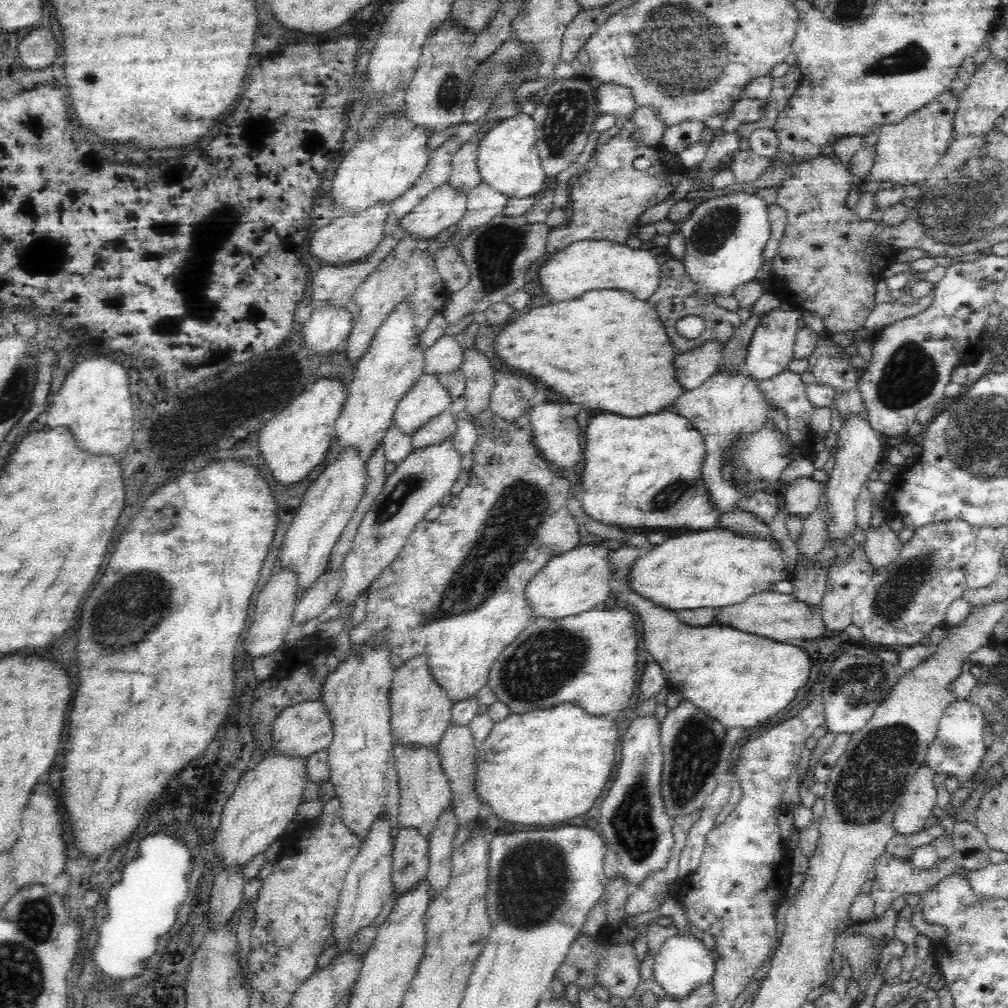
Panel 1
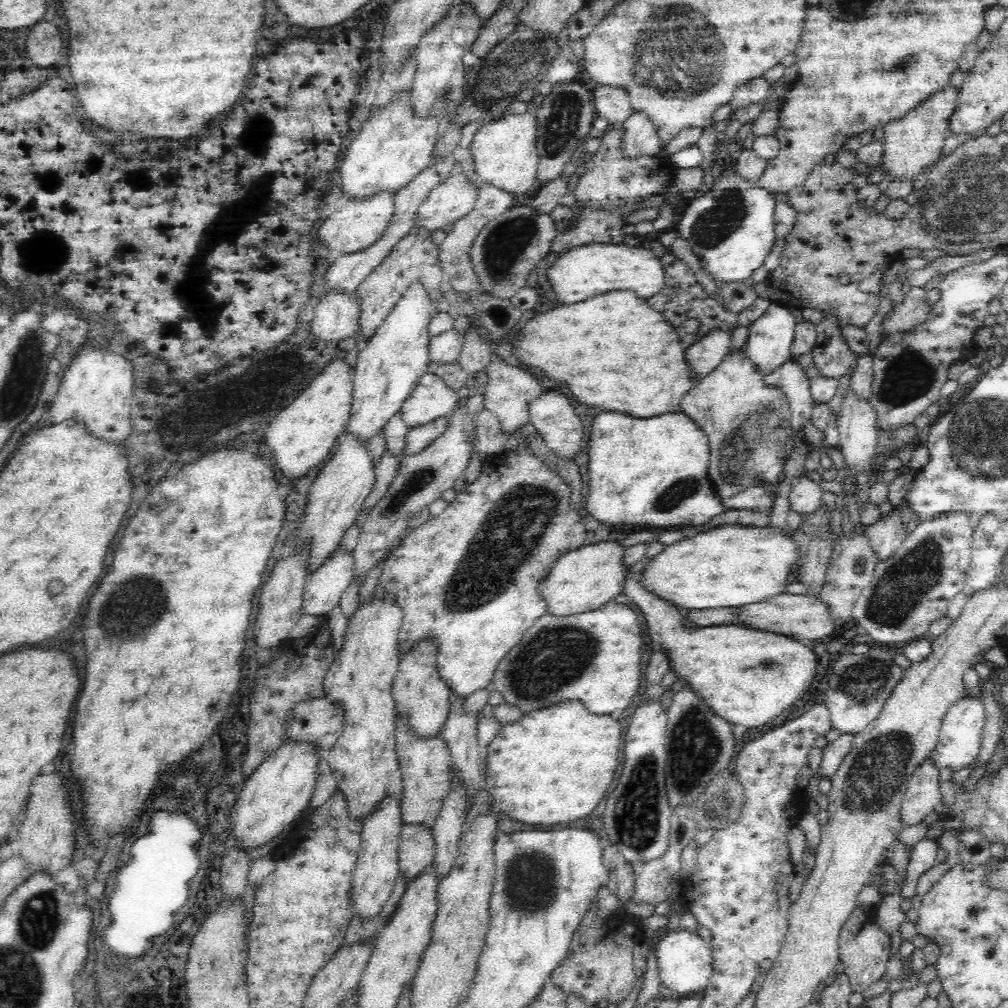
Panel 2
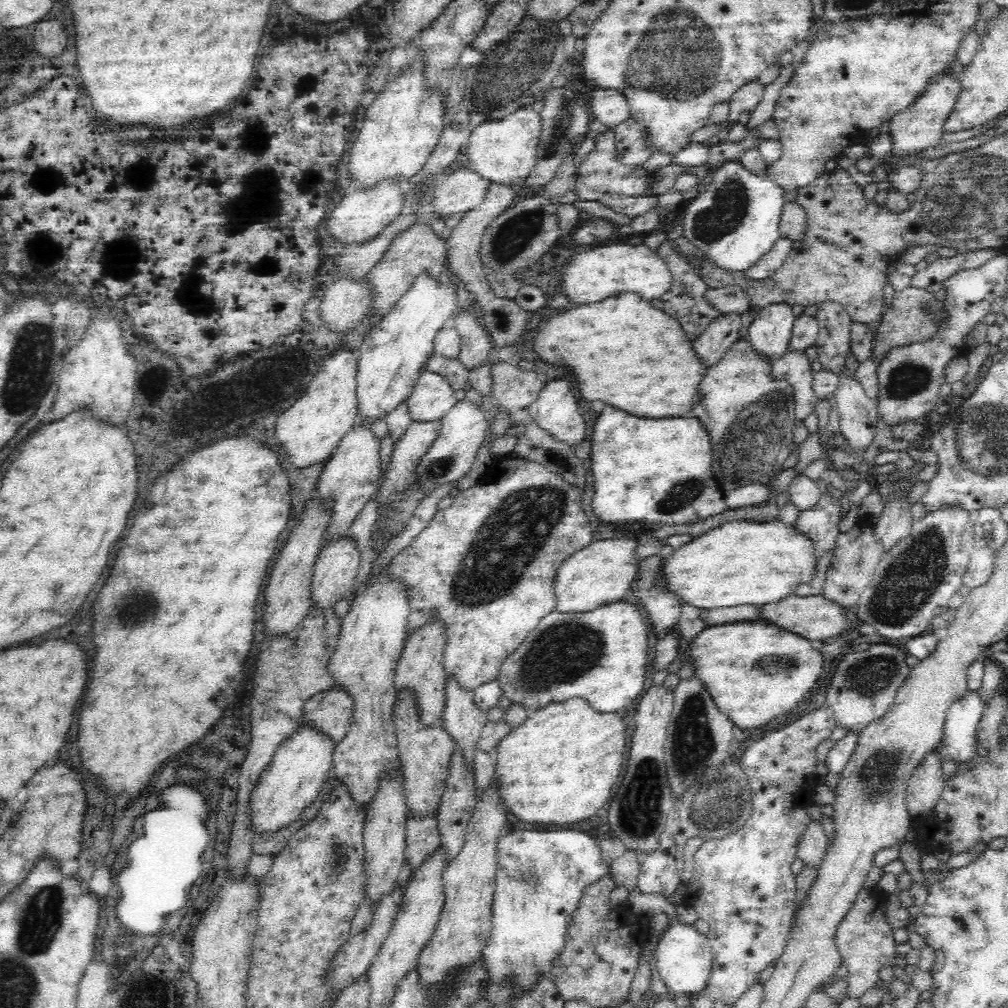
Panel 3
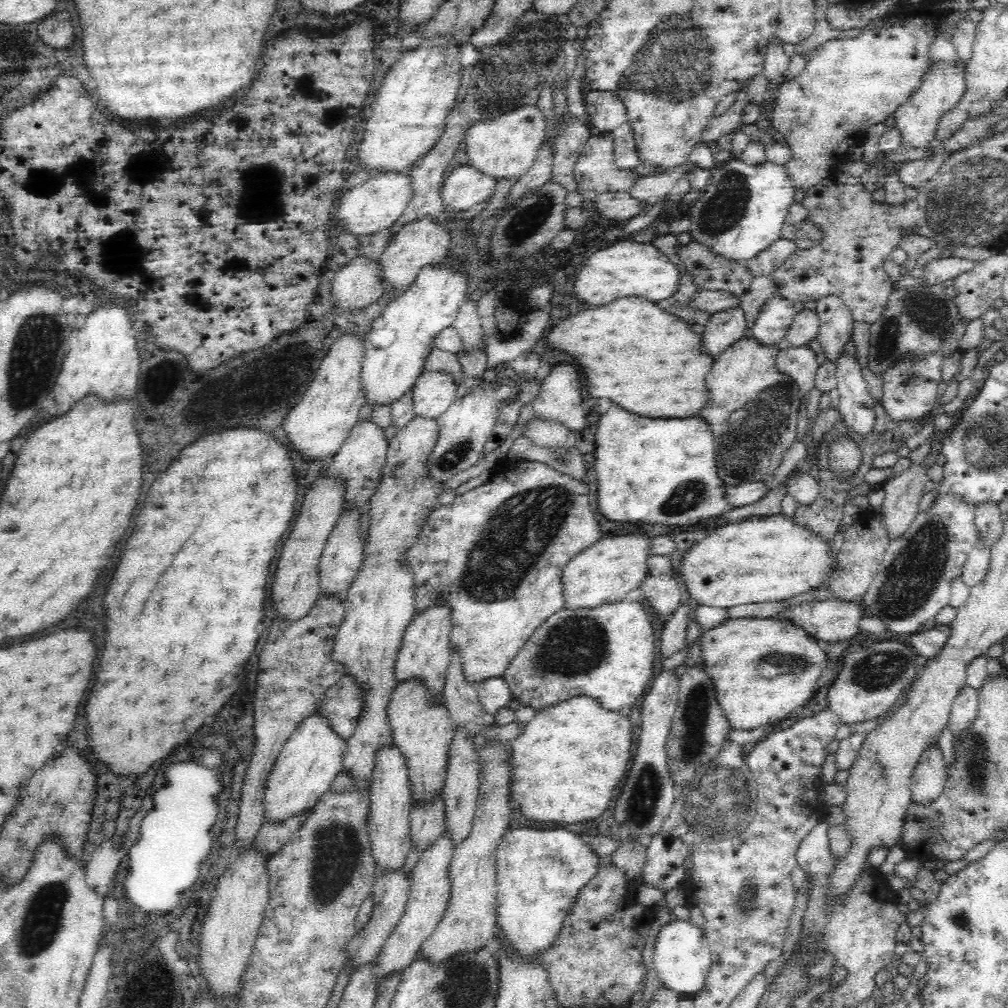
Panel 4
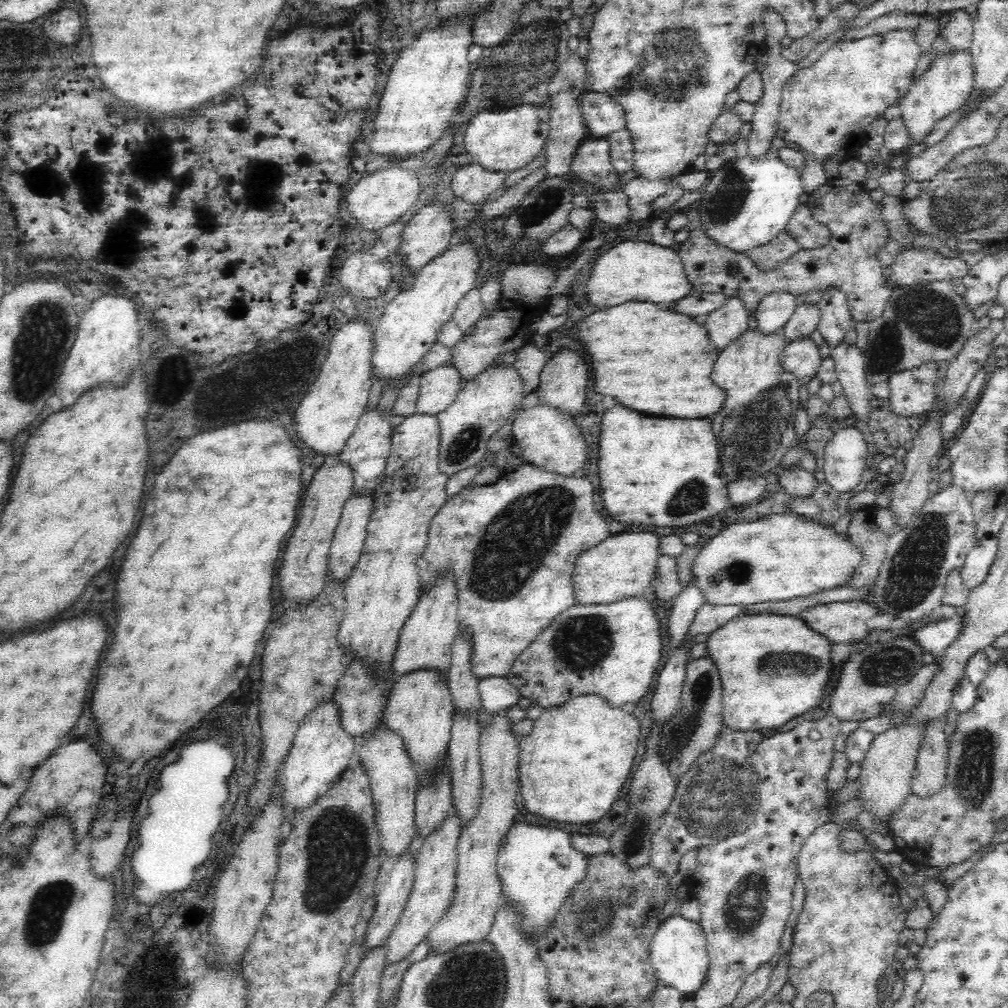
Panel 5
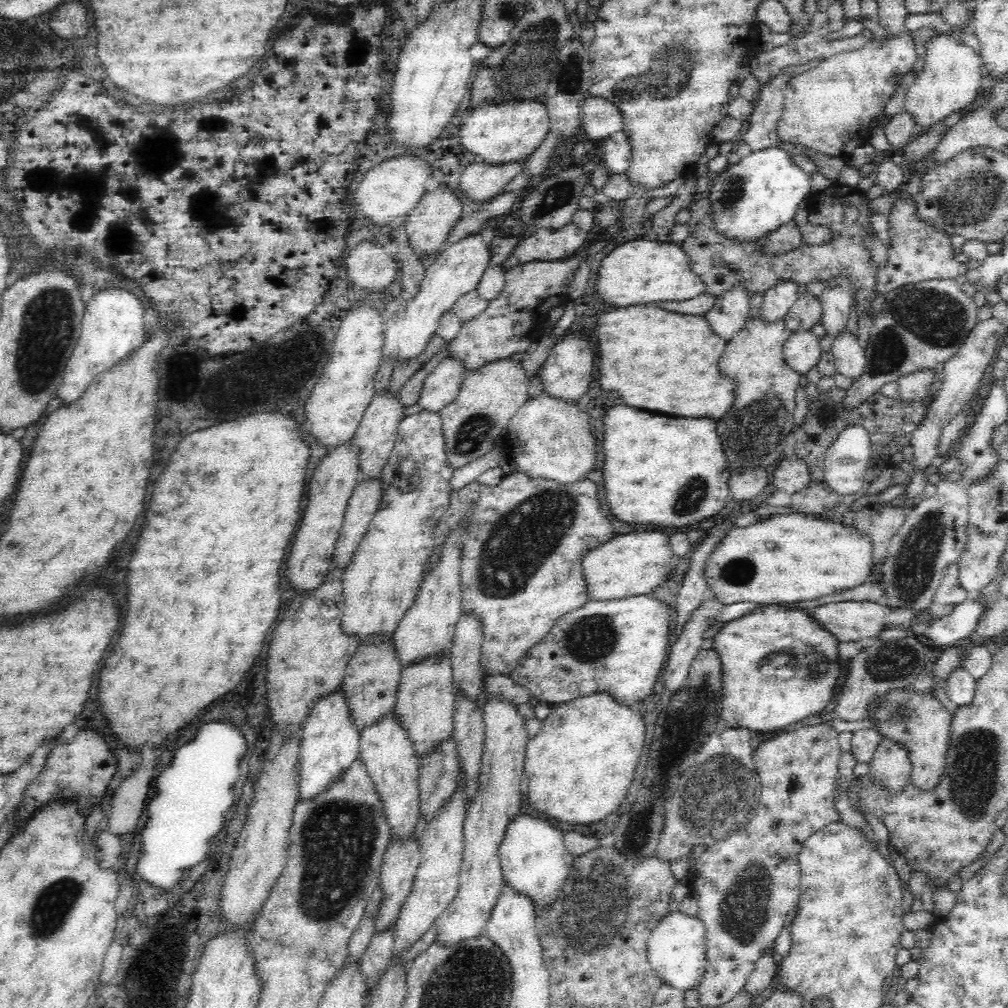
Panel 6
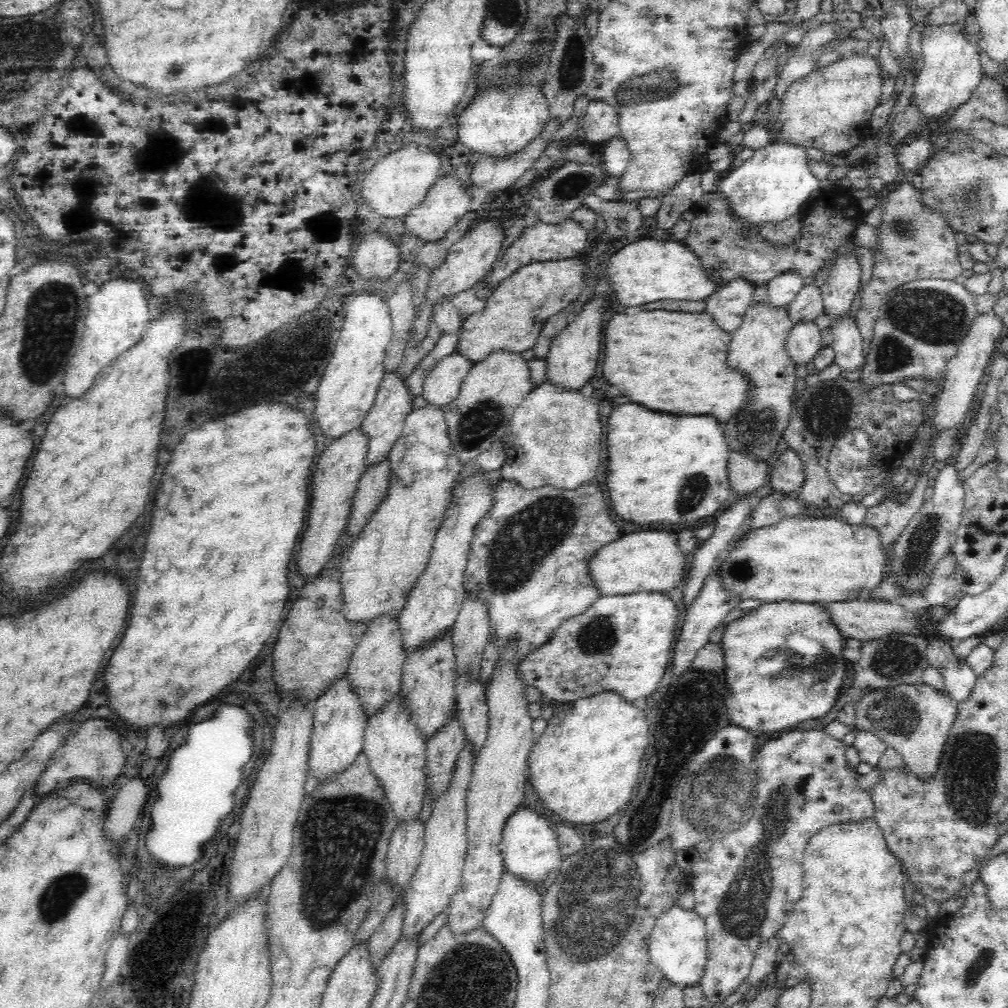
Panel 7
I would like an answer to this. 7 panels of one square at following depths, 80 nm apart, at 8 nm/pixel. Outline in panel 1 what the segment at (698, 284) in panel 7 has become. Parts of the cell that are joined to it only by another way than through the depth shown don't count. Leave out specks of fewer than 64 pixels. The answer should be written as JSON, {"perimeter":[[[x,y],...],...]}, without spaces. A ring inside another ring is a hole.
{"perimeter":[[[606,239],[581,240],[555,252],[538,270],[540,288],[556,300],[570,300],[586,290],[626,290],[640,300],[652,296],[659,283],[660,265],[656,256],[644,249],[634,249]]]}

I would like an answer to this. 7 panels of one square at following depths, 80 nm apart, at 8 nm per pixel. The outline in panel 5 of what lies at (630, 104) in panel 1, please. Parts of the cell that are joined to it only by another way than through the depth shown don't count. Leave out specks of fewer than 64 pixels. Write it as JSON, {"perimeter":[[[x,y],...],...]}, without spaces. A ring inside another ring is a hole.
{"perimeter":[[[584,92],[580,96],[580,110],[590,137],[606,138],[625,127],[624,108],[606,93]]]}

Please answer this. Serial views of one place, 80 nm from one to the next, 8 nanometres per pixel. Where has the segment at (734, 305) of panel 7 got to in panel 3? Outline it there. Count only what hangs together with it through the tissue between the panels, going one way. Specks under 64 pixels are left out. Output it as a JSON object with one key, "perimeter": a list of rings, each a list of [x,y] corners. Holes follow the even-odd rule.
{"perimeter":[[[723,314],[722,318],[716,318],[708,324],[708,328],[692,342],[692,350],[698,356],[698,360],[712,368],[716,366],[726,351],[737,340],[740,340],[739,332],[742,328],[740,314]]]}

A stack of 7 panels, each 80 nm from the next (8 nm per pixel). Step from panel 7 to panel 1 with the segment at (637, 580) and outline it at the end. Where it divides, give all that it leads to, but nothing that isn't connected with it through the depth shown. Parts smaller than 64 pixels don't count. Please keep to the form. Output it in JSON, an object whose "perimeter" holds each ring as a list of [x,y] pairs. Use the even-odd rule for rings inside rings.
{"perimeter":[[[582,545],[575,549],[550,558],[546,564],[537,570],[526,583],[523,591],[525,605],[533,619],[548,618],[558,620],[575,614],[582,614],[599,606],[610,596],[610,585],[612,570],[609,570],[606,555],[609,548],[603,545]]]}

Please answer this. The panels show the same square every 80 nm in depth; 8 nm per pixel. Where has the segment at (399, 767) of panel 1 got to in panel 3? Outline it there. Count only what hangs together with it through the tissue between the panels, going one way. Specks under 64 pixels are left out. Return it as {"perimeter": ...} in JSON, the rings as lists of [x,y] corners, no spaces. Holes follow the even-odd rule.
{"perimeter":[[[409,692],[397,694],[394,706],[394,726],[403,781],[407,818],[434,818],[437,816],[450,770],[455,745],[441,722],[434,726],[420,726],[417,709]]]}

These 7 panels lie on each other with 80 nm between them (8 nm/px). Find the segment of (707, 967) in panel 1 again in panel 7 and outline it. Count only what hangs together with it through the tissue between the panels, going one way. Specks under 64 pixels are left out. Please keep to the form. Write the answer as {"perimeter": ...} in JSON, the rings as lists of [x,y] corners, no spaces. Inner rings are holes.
{"perimeter":[[[675,904],[656,921],[649,934],[650,963],[660,972],[663,979],[678,988],[696,986],[705,972],[708,960],[707,929],[705,922],[695,910],[685,910]]]}

